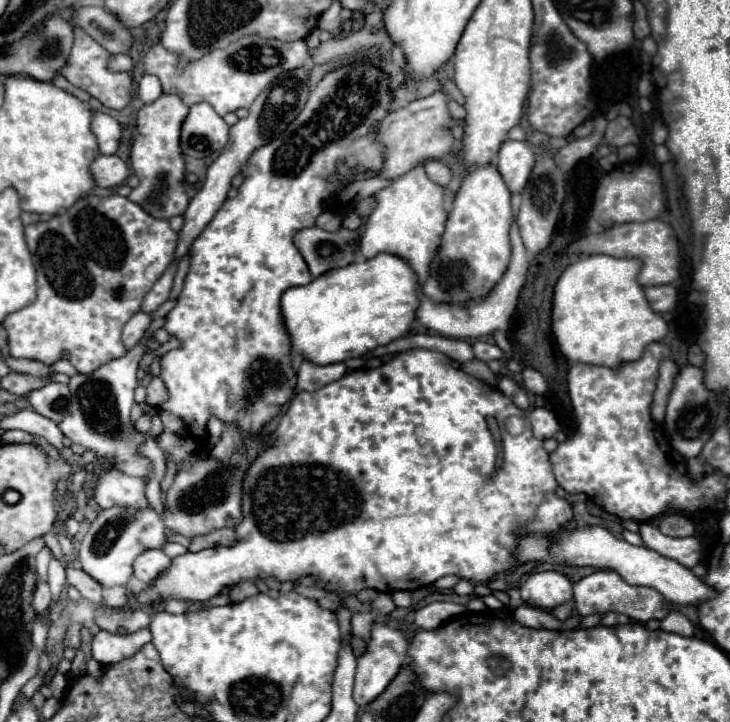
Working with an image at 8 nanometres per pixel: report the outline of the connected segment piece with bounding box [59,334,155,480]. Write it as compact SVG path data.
M143 336L123 358L107 362L91 374L79 374L79 386L87 386L87 394L79 394L79 400L73 404L73 412L69 412L59 424L61 432L73 440L73 444L83 446L87 452L93 452L99 462L111 462L111 468L125 472L127 476L151 480L153 478L153 462L139 454L139 446L145 442L145 436L135 430L131 420L133 408L133 390L137 386L137 368L143 358L149 340L155 336Z

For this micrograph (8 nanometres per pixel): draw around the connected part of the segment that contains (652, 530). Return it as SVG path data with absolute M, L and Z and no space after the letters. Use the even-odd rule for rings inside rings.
M641 524L641 538L647 548L651 548L667 558L673 558L687 568L693 568L703 562L701 542L695 536L671 538L671 536L661 534L659 528L653 524Z

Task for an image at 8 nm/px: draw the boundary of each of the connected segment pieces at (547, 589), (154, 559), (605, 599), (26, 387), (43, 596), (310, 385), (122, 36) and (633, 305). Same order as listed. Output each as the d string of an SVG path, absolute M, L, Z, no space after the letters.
M535 572L521 586L521 598L529 606L553 610L565 604L565 588L571 588L571 582L561 572Z
M145 550L133 564L133 576L143 584L151 584L171 566L171 562L173 558L169 558L163 550Z
M595 570L593 574L581 578L579 582L573 584L573 596L575 596L575 608L581 616L619 612L635 622L647 622L653 618L663 620L671 610L671 604L665 602L665 598L657 590L645 586L631 586L613 570Z
M9 372L7 376L1 378L1 388L9 390L15 396L27 396L29 392L43 386L45 386L43 378L35 378L31 374L21 374L21 372Z
M39 582L37 590L35 590L35 598L33 598L33 610L37 614L41 614L51 602L51 592L49 592L49 584L47 582Z
M303 362L299 372L297 372L297 388L299 390L319 390L321 386L335 382L347 372L347 366L343 362L337 364L327 364L327 366L317 366L311 362Z
M79 6L73 10L71 22L81 26L95 42L99 42L111 54L127 54L131 46L131 34L121 22L105 8Z
M593 254L567 266L553 294L553 332L559 350L569 362L617 366L643 356L645 348L667 334L667 322L647 302L637 282L643 262L639 258L615 258Z

